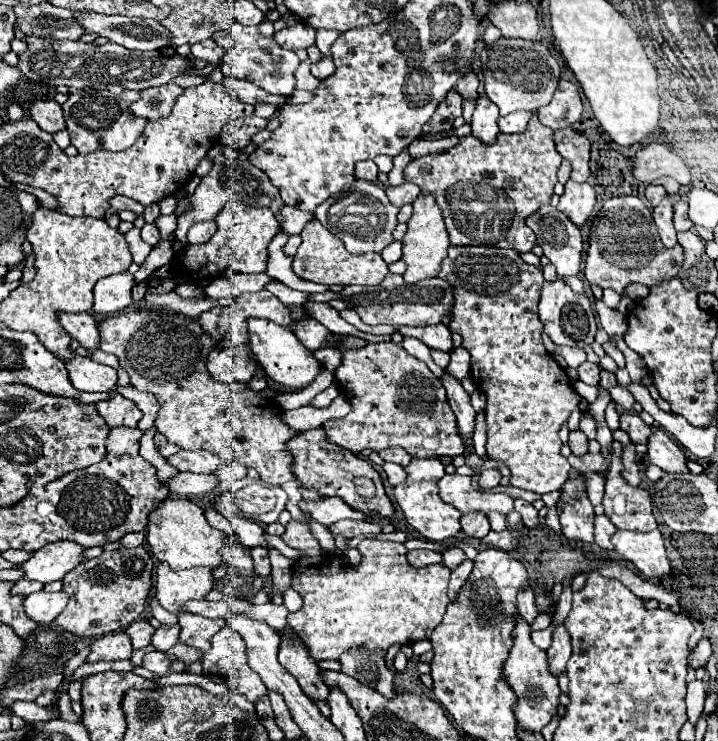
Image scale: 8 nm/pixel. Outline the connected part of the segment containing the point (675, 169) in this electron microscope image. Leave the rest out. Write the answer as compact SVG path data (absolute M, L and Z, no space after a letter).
M648 143L632 157L632 175L650 185L652 181L668 175L680 181L684 187L690 185L690 171L682 157L678 157L668 145Z

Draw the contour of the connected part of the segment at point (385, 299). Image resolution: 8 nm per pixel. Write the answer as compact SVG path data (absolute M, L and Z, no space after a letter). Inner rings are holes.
M388 273L382 285L378 287L344 287L340 291L340 299L354 309L360 319L368 325L416 325L416 327L426 327L426 325L436 325L440 323L442 315L452 311L452 287L442 281L440 277L420 281L416 285L406 285L400 275Z

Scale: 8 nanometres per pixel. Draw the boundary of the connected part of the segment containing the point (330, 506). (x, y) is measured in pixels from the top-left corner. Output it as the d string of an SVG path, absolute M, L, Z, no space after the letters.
M326 497L318 503L312 503L312 501L300 501L300 509L310 513L318 523L322 525L332 525L340 519L356 519L356 521L370 521L370 523L376 523L380 527L392 523L388 517L376 517L376 515L368 515L368 513L362 513L362 511L356 511L352 509L350 505L346 505L342 499L338 497Z

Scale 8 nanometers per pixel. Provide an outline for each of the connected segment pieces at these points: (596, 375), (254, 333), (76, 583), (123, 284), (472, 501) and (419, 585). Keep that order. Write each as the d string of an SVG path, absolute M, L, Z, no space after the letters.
M584 361L578 367L578 379L584 381L586 385L598 385L598 381L600 381L600 367L590 363L590 361Z
M248 319L248 347L252 349L252 355L254 355L256 363L266 371L266 375L288 391L304 389L320 373L320 363L296 339L296 335L290 329L286 329L282 325L276 325L268 319Z
M144 547L104 551L100 557L80 563L72 573L68 573L68 577L64 577L64 591L70 595L70 603L56 617L54 625L84 637L100 637L128 629L128 625L144 611L152 587L152 569L152 555Z
M128 271L104 277L94 287L94 313L114 315L124 311L132 303L132 287L134 275Z
M458 473L444 475L438 481L440 487L440 499L444 503L454 505L460 513L490 513L498 511L502 515L508 515L514 511L514 499L506 493L484 493L472 487L470 477L462 477Z
M290 521L286 525L286 533L282 535L282 541L288 547L298 549L302 553L302 556L294 563L292 589L300 593L304 605L300 607L300 611L288 615L288 625L298 633L310 657L316 661L338 659L340 653L344 653L344 649L350 649L356 645L364 645L368 651L376 653L382 649L386 651L390 645L396 645L396 643L406 645L406 643L428 639L434 631L434 625L440 625L446 613L446 607L450 603L446 595L448 577L450 577L448 567L442 563L422 567L422 569L412 567L406 561L408 551L402 543L366 539L366 543L358 545L362 559L356 567L352 567L342 556L328 553L327 558L306 521Z

